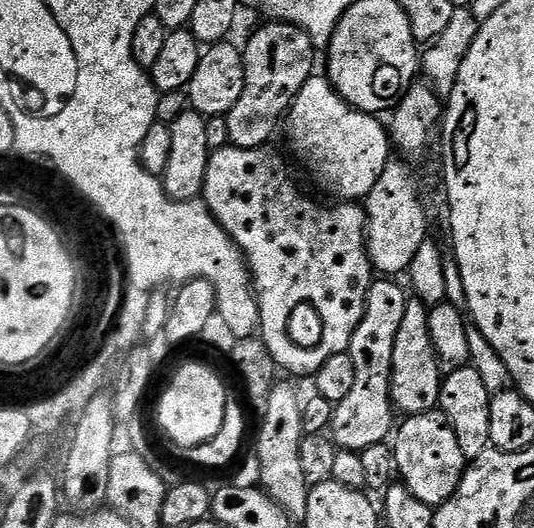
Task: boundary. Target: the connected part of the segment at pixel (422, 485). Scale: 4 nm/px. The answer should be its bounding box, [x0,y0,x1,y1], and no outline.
[394,411,466,507]

